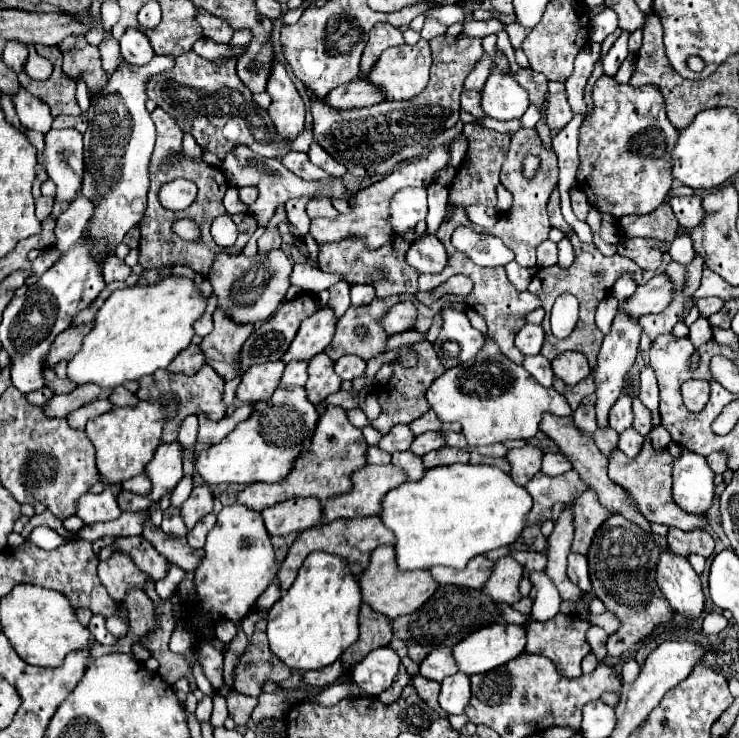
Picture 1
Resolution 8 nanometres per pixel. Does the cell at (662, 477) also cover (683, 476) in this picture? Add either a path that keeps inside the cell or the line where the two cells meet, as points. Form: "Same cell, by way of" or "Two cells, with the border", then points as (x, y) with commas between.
Two cells, with the border (673, 460), (672, 497), (675, 499), (676, 505), (679, 505), (680, 509), (683, 509), (688, 513), (707, 516)

